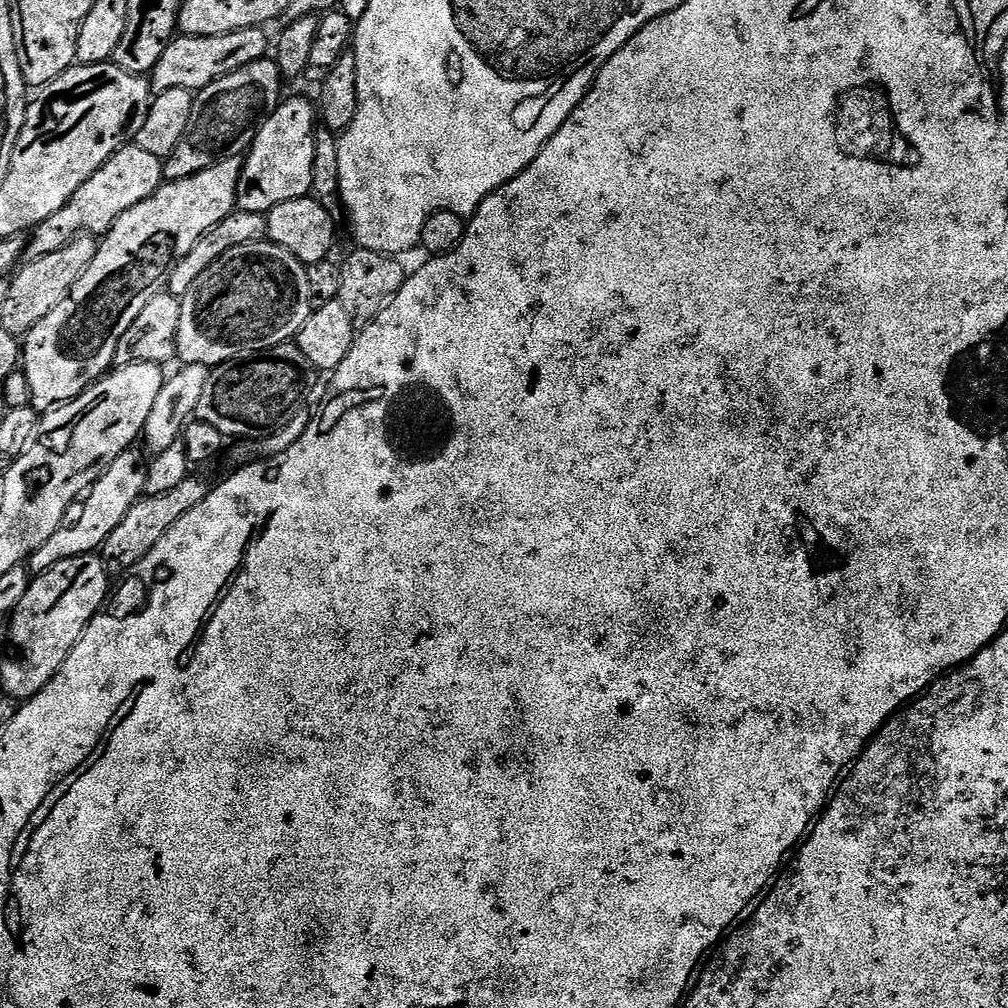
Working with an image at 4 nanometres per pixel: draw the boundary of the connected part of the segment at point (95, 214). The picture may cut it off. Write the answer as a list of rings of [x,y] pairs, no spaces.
[[[134,142],[120,148],[94,175],[86,178],[78,190],[74,190],[70,202],[66,202],[62,210],[50,214],[46,222],[31,229],[26,240],[27,259],[37,260],[46,254],[54,254],[54,250],[62,250],[62,246],[69,244],[76,236],[108,232],[114,222],[130,210],[130,206],[146,202],[146,198],[153,196],[163,183],[164,160],[161,157],[142,150]]]

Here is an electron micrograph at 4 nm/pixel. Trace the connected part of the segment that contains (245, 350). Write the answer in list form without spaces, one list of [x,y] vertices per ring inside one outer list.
[[[267,239],[257,240],[255,244],[234,246],[234,250],[226,250],[210,270],[204,271],[198,282],[190,286],[190,290],[180,302],[182,318],[178,322],[178,342],[176,354],[181,365],[205,364],[210,370],[217,364],[227,360],[237,360],[253,352],[261,352],[279,344],[289,343],[310,318],[314,311],[314,301],[310,294],[310,278],[308,269],[290,250],[269,242]]]

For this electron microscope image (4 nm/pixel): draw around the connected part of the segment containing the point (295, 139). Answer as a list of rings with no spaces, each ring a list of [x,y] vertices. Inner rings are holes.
[[[296,96],[293,100],[285,99],[270,114],[270,118],[258,130],[252,147],[246,153],[244,169],[238,182],[236,207],[241,212],[271,212],[274,206],[291,200],[303,200],[312,191],[312,175],[314,174],[314,142],[318,131],[318,112],[308,100]]]

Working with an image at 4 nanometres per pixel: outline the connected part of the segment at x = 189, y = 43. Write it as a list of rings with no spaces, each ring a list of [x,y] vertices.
[[[263,27],[243,28],[234,30],[230,34],[217,36],[185,36],[177,35],[166,50],[162,50],[162,58],[152,67],[150,73],[150,87],[153,93],[159,94],[166,90],[186,90],[190,93],[201,92],[210,82],[230,74],[247,64],[253,64],[265,59],[270,52],[270,36]]]

